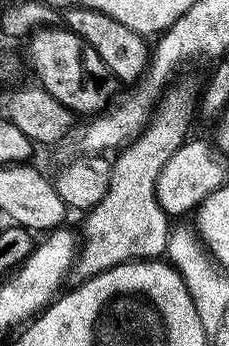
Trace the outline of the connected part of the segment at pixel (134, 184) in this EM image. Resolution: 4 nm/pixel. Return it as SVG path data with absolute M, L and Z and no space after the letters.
M177 84L163 91L162 99L142 133L115 155L118 157L113 157L108 194L104 194L104 198L85 213L82 236L80 232L81 244L72 269L79 281L91 280L96 274L129 260L152 260L165 253L172 220L156 198L156 178L160 176L160 170L164 170L164 162L168 162L168 158L172 158L172 154L186 143L190 123L196 120L200 99L199 85Z

